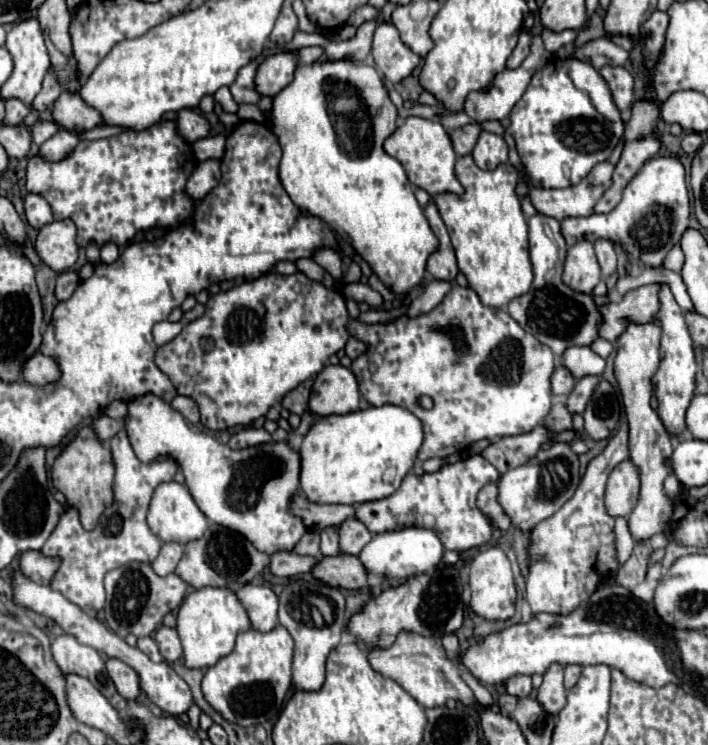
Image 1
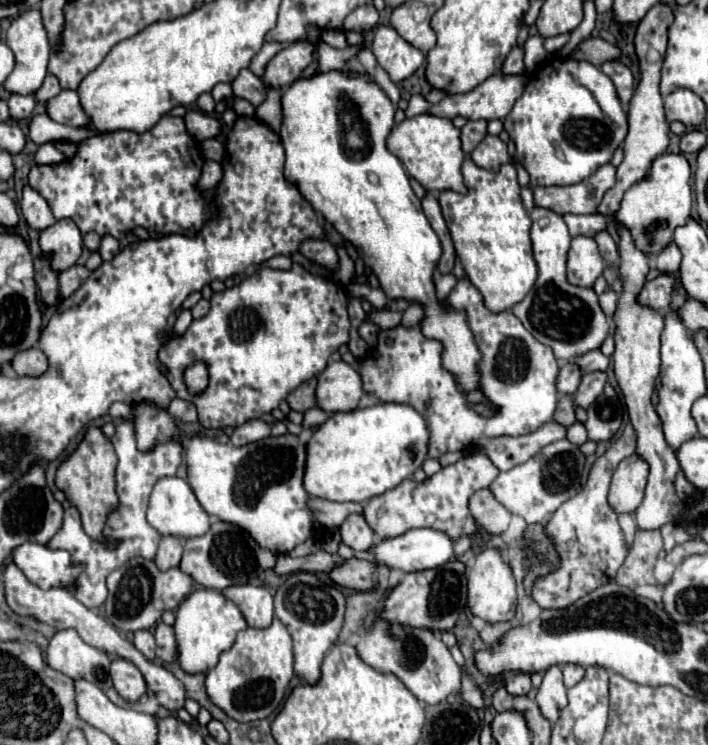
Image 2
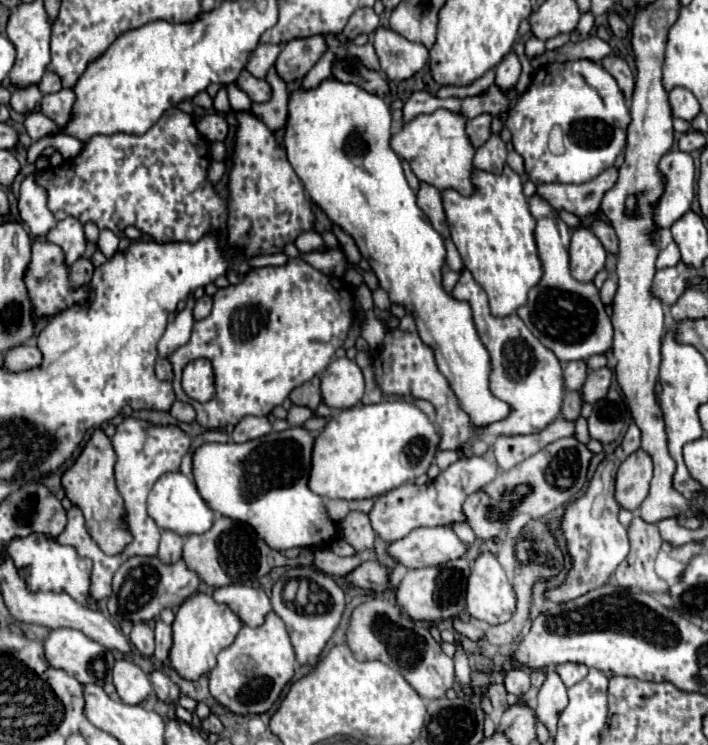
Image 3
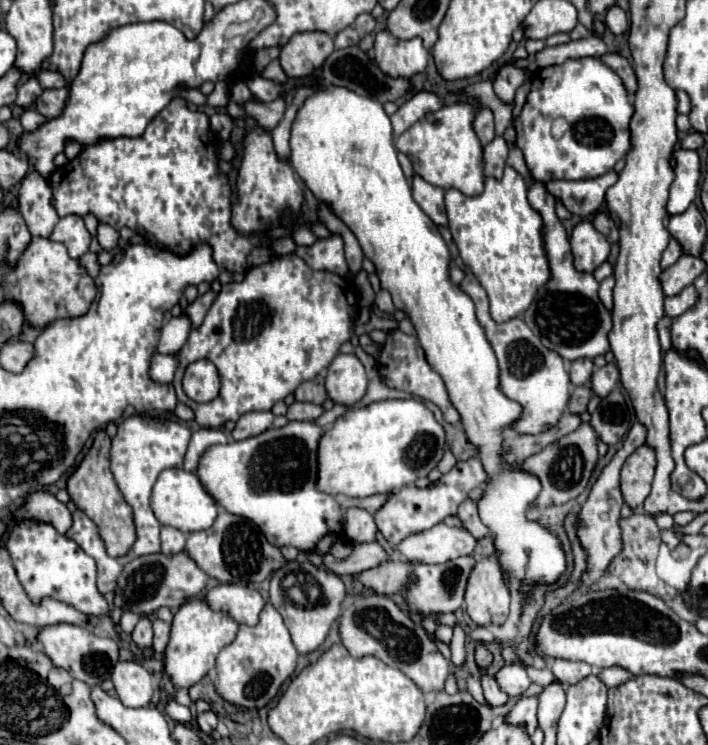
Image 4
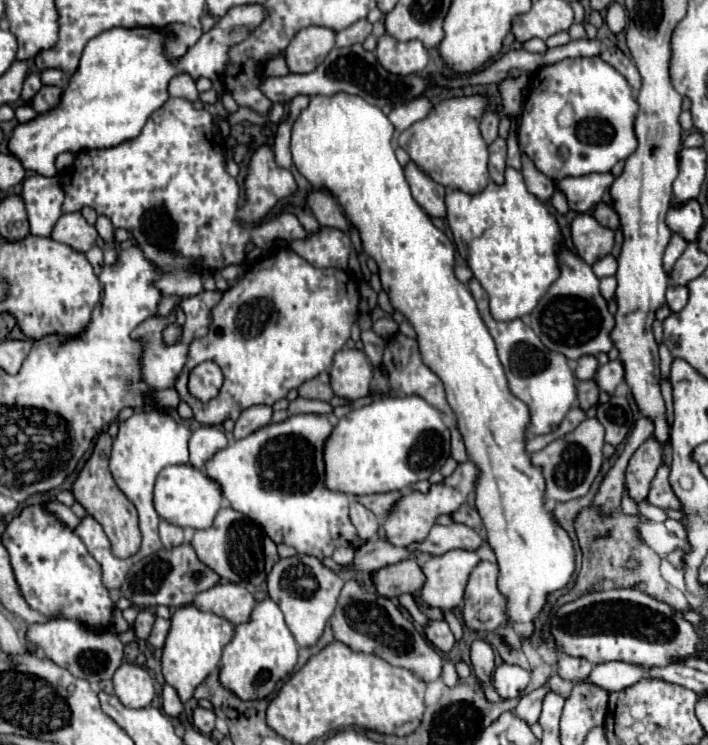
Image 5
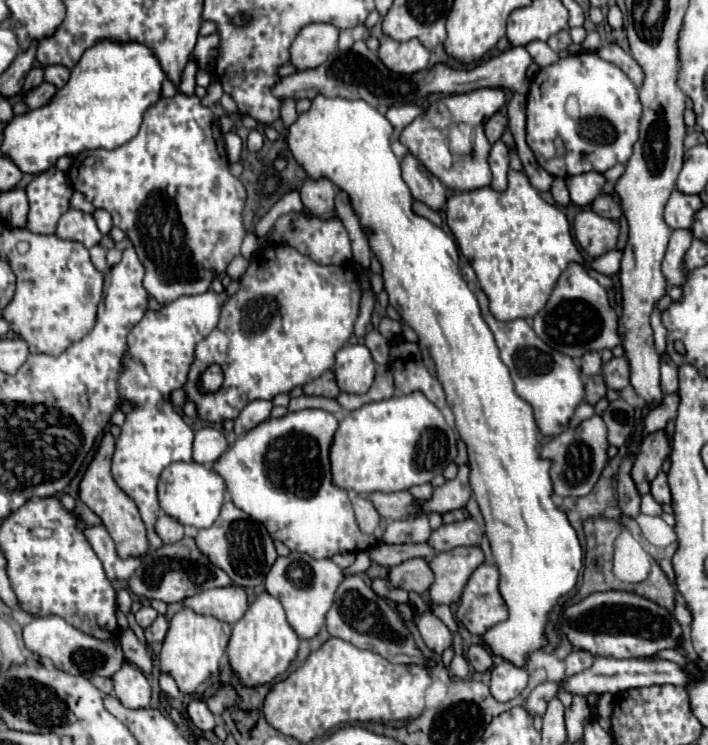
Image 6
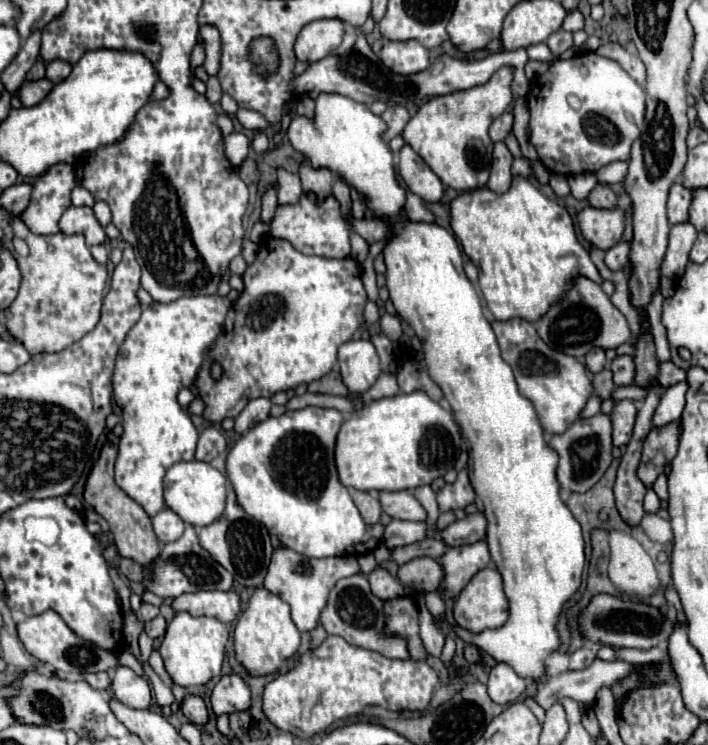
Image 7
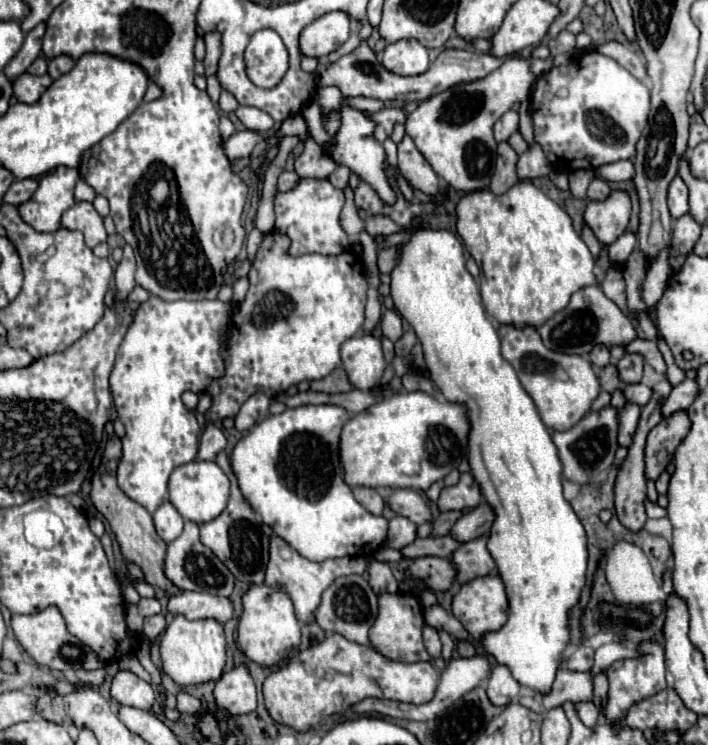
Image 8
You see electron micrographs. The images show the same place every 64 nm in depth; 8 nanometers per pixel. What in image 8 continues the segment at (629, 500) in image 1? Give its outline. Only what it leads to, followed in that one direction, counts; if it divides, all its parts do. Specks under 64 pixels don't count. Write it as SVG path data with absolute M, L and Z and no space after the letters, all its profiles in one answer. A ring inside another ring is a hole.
M680 410L672 416L666 416L656 428L650 430L646 442L646 478L656 480L666 466L672 462L678 444L690 432L688 412Z

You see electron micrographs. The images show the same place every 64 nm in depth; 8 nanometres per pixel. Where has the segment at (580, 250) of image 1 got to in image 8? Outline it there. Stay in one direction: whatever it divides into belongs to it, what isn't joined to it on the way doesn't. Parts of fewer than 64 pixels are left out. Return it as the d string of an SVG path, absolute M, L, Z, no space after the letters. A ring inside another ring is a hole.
M612 190L608 200L588 202L584 222L594 230L602 244L612 244L628 226L630 220L630 196L624 190Z

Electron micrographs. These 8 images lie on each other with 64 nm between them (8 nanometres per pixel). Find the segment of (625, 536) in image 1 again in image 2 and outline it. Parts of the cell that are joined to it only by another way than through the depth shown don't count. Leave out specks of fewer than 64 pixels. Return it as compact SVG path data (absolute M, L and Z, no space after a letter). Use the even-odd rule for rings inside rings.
M620 514L618 516L618 522L620 522L626 538L632 540L634 538L634 532L636 532L636 520L634 520L634 516L632 514Z

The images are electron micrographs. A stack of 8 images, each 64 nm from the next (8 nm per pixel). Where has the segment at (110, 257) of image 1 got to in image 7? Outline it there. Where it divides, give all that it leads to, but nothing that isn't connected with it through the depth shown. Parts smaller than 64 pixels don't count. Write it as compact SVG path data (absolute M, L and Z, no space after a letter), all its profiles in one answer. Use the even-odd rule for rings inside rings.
M102 200L100 202L96 202L94 204L94 214L96 214L96 218L98 218L98 222L102 224L102 226L106 226L108 222L110 222L110 208L108 208L108 204L104 204Z

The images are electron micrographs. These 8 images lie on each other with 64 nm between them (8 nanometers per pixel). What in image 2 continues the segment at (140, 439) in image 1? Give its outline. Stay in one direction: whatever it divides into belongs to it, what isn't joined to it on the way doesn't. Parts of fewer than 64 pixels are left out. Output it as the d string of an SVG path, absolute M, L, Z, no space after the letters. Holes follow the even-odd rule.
M150 404L136 408L136 440L140 450L150 450L158 442L180 440L186 450L188 478L198 502L210 516L236 524L252 534L252 538L274 554L286 554L308 538L320 536L320 526L308 506L310 494L302 486L306 470L306 444L296 434L268 436L264 440L232 446L220 444L208 436L188 440L176 426L176 420Z

